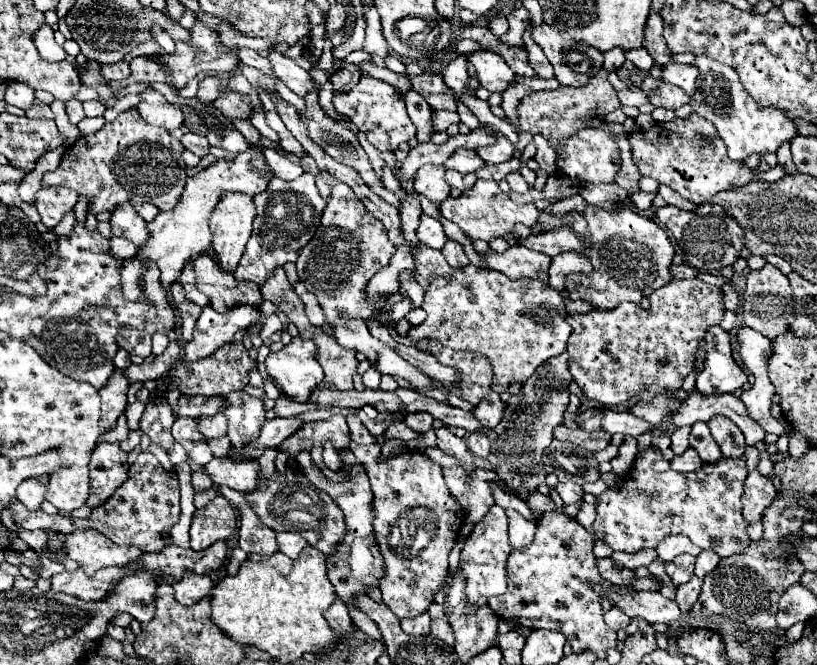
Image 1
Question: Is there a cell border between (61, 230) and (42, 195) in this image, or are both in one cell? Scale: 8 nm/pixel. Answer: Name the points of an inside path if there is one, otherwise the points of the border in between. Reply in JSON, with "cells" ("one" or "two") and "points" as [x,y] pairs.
{"cells":"two","points":[[52,231],[53,228],[56,228],[61,223],[61,220],[67,215],[67,212],[73,211]]}

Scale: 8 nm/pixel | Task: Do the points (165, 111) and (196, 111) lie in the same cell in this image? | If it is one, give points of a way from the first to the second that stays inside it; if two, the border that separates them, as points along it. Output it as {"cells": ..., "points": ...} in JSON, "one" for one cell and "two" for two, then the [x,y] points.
{"cells":"two","points":[[147,88],[160,92],[167,99],[167,102],[172,102],[173,104],[179,105],[182,108],[184,114],[183,125]]}

